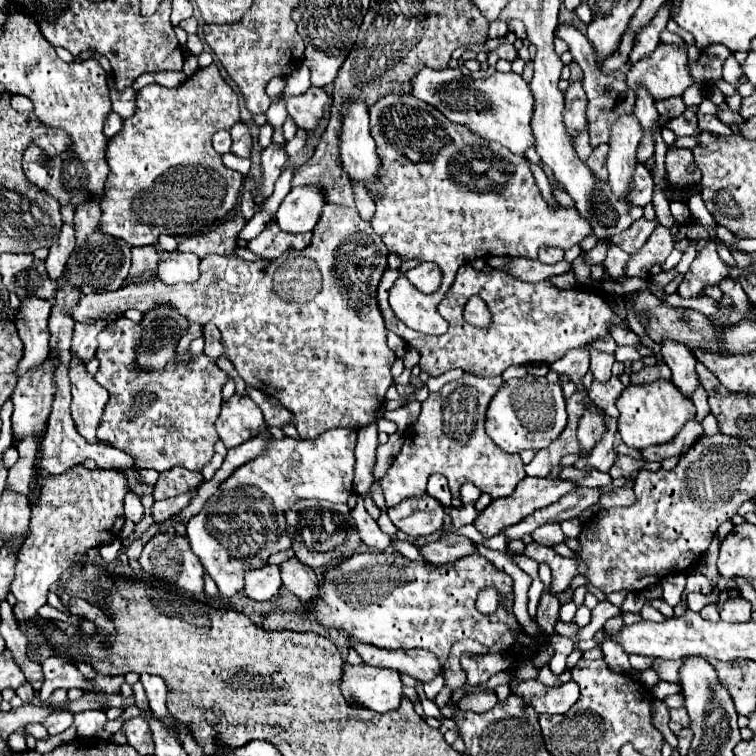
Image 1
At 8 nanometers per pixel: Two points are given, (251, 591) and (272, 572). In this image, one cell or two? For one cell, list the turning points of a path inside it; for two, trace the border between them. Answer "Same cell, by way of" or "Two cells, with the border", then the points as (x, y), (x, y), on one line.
Same cell, by way of (268, 587)

